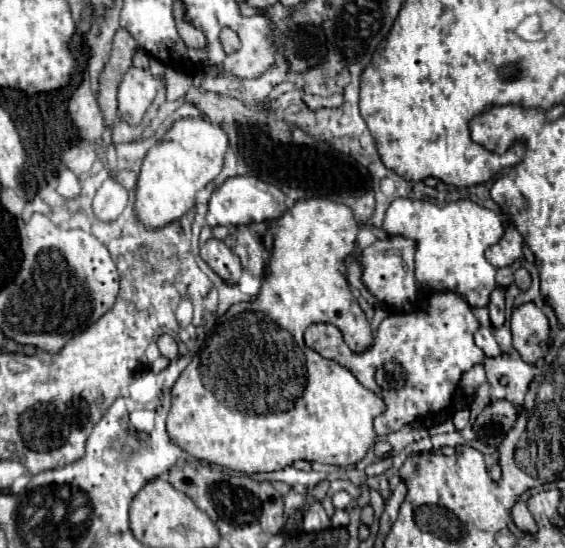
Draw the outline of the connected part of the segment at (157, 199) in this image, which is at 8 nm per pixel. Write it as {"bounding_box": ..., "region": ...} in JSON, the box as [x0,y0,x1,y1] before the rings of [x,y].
{"bounding_box":[136,118,228,228],"region":[[[206,118],[178,120],[162,140],[146,154],[136,186],[136,214],[146,228],[162,228],[184,216],[196,200],[198,190],[210,184],[222,170],[228,134],[222,124]]]}

